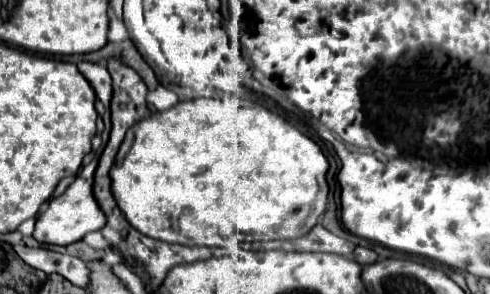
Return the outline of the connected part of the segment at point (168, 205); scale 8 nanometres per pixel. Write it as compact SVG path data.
M225 96L225 100L217 100L217 98L183 100L169 110L155 112L153 116L143 118L137 124L133 124L125 134L125 140L115 156L115 164L111 166L109 176L111 176L111 194L113 194L119 210L123 212L125 220L141 234L155 238L155 240L171 242L171 244L183 244L183 246L221 246L221 240L229 238L229 236L235 236L241 242L305 236L317 224L319 216L325 212L325 198L329 192L329 186L325 180L327 168L329 168L329 164L327 164L327 158L323 156L321 148L311 138L303 136L285 118L271 114L267 108L259 106L257 102L251 102L245 98L235 98L235 96Z

